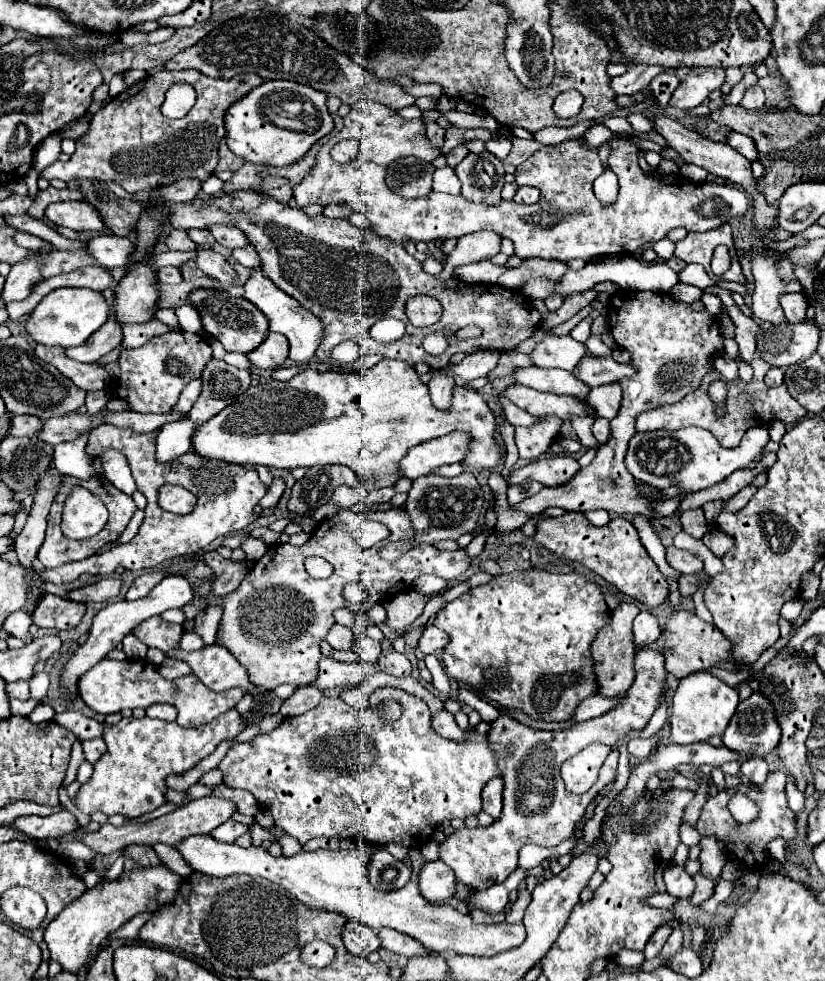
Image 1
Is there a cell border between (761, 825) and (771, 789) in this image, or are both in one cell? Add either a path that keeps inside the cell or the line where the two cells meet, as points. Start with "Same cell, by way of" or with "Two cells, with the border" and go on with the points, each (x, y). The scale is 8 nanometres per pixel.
Same cell, by way of (770, 808)

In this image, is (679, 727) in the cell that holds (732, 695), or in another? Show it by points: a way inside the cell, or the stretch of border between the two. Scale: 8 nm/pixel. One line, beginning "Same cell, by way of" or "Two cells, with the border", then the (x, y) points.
Same cell, by way of (730, 704)

